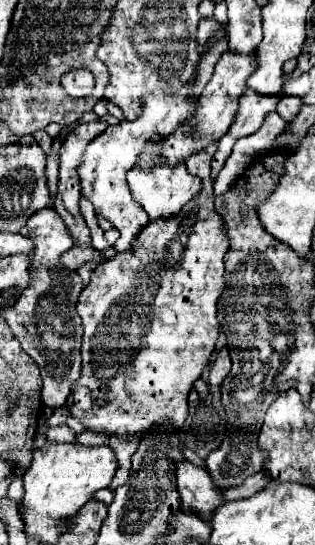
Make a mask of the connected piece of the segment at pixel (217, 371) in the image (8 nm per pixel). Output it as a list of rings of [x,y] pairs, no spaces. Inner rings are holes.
[[[223,347],[217,357],[215,357],[215,363],[211,365],[211,371],[209,371],[209,383],[211,385],[221,385],[223,383],[223,377],[227,377],[231,369],[231,359],[229,359],[229,349]]]

